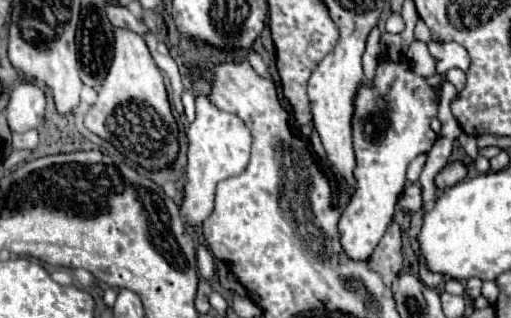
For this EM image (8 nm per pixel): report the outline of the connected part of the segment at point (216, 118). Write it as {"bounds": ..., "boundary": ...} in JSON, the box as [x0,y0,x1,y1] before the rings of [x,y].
{"bounds":[180,97,250,227],"boundary":[[[196,97],[196,121],[188,129],[188,167],[184,197],[180,203],[180,213],[186,225],[198,227],[206,221],[206,217],[210,217],[214,211],[216,185],[222,179],[238,175],[246,169],[250,159],[250,143],[250,131],[236,115],[222,113],[208,101],[208,97]]]}

